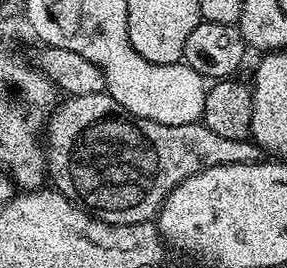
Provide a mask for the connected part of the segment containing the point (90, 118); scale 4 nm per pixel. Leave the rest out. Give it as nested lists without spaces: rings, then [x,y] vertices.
[[[104,91],[99,94],[83,94],[82,96],[70,96],[62,99],[57,107],[49,114],[47,131],[43,136],[45,145],[45,159],[47,161],[47,176],[51,181],[52,187],[61,192],[76,208],[81,208],[89,216],[96,220],[102,220],[108,224],[143,224],[152,221],[160,212],[163,202],[181,182],[207,170],[211,166],[231,166],[232,164],[255,164],[262,159],[262,149],[253,143],[252,139],[235,140],[233,138],[223,138],[220,134],[215,134],[207,130],[207,126],[200,122],[196,124],[180,124],[179,126],[167,126],[159,122],[151,122],[147,118],[139,118],[131,114],[115,98],[111,98],[109,93]]]

